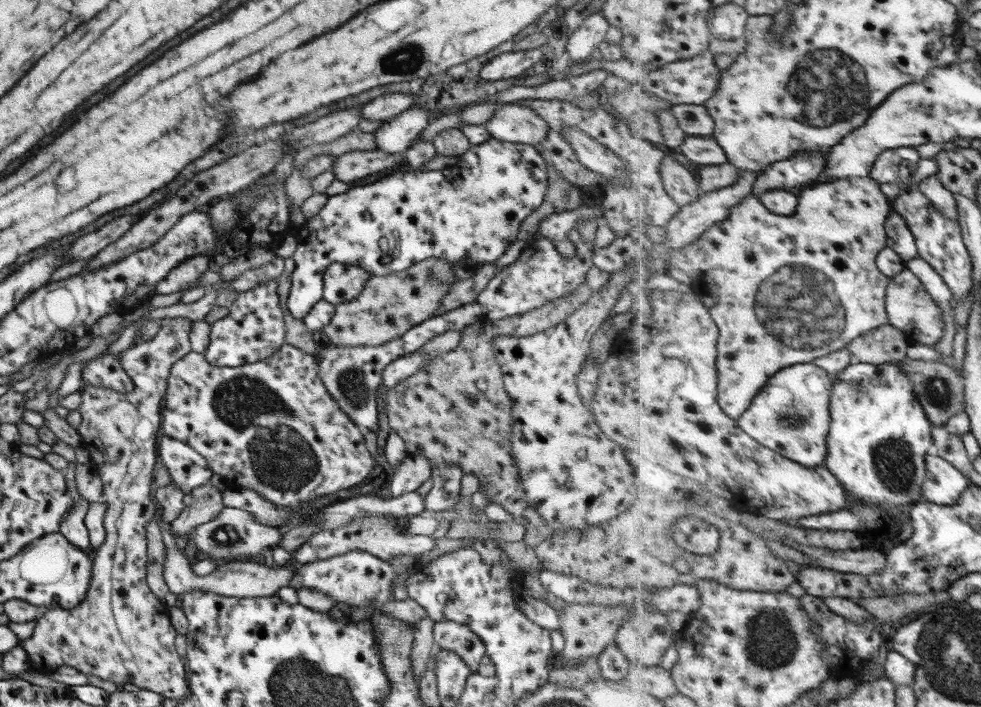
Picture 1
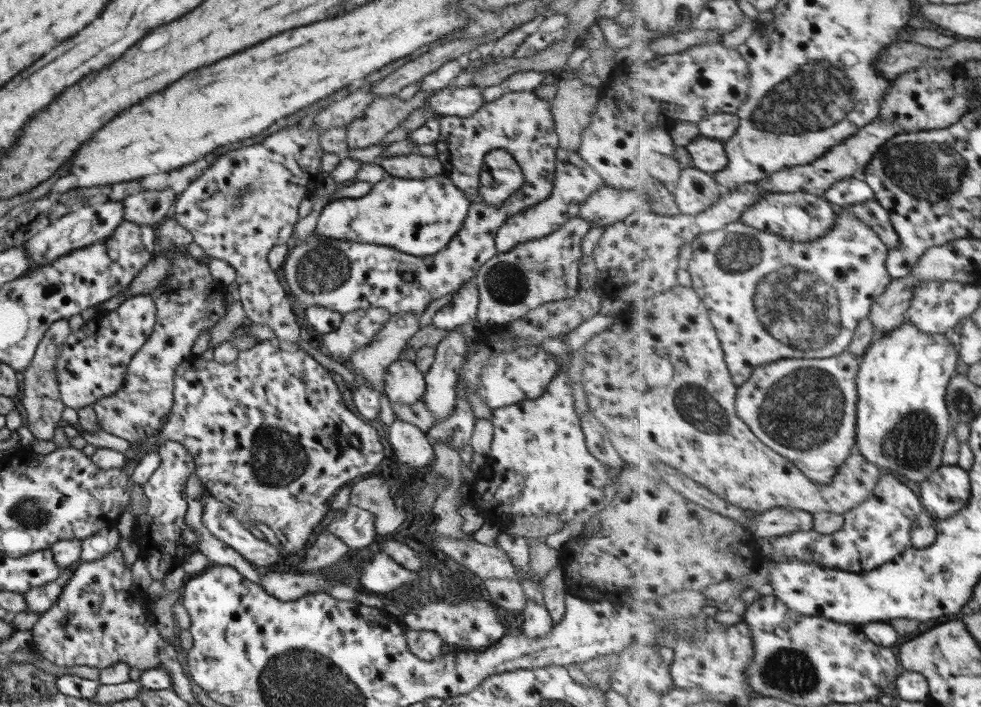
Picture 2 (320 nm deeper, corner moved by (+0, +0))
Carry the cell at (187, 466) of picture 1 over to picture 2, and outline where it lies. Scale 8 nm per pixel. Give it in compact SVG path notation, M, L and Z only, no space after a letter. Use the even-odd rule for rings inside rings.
M165 440L155 450L159 455L159 467L153 471L142 491L147 498L147 511L137 518L136 532L131 534L140 547L138 554L146 562L146 569L152 580L162 581L170 569L177 567L189 555L198 552L200 536L185 522L187 505L181 499L181 491L185 488L185 480L194 473L192 457L183 446L172 440Z

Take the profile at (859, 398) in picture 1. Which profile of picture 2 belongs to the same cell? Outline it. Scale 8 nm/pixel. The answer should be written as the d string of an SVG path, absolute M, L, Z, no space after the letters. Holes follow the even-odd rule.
M905 321L889 334L878 336L861 358L858 372L858 444L856 452L871 462L901 474L910 481L923 483L944 465L944 448L953 431L949 426L950 409L946 403L951 379L958 374L960 351L956 334L927 334L915 323Z

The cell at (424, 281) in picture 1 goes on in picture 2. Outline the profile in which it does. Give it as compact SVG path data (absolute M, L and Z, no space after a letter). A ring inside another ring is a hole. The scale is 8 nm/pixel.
M359 308L342 315L339 326L323 334L320 348L329 356L347 358L377 336L390 314L384 308Z

